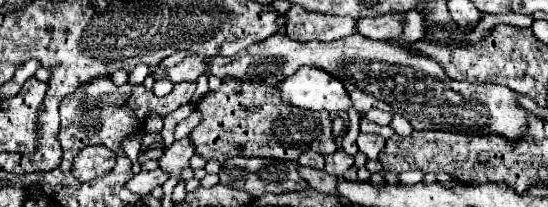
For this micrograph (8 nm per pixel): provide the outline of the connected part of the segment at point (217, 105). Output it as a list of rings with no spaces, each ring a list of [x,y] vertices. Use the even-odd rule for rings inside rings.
[[[225,78],[217,92],[209,92],[197,104],[203,120],[189,134],[195,152],[205,160],[227,160],[231,156],[263,156],[279,160],[297,160],[305,150],[331,154],[337,150],[331,134],[329,112],[305,112],[303,108],[285,106],[279,86],[257,80]]]

